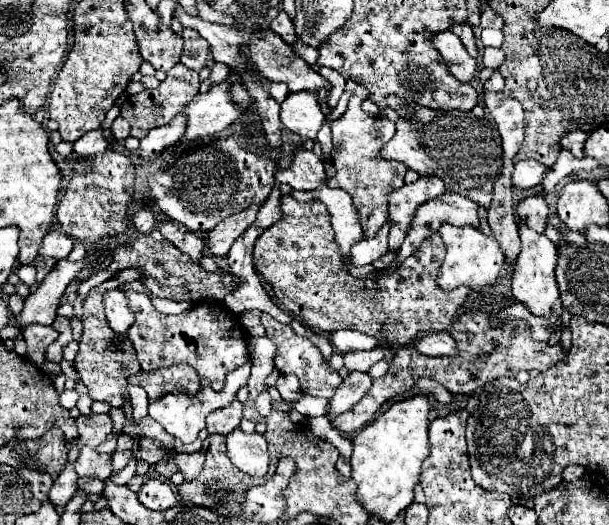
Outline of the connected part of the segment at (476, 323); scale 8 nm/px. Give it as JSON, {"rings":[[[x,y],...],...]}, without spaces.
{"rings":[[[466,312],[458,316],[452,322],[452,328],[448,330],[456,342],[458,342],[458,354],[450,358],[432,358],[424,356],[418,350],[407,348],[398,349],[393,357],[390,370],[386,376],[372,382],[372,388],[368,394],[348,412],[338,414],[334,418],[334,426],[340,432],[354,434],[360,432],[366,424],[374,420],[374,414],[380,410],[380,406],[404,392],[408,392],[414,386],[416,376],[428,376],[442,386],[446,386],[452,394],[472,394],[482,390],[486,384],[498,380],[498,378],[516,378],[520,370],[538,370],[546,372],[556,362],[566,358],[566,352],[562,350],[562,344],[548,344],[548,342],[536,342],[532,338],[530,324],[526,320],[504,320],[498,328],[492,328],[496,314],[492,312]]]}

